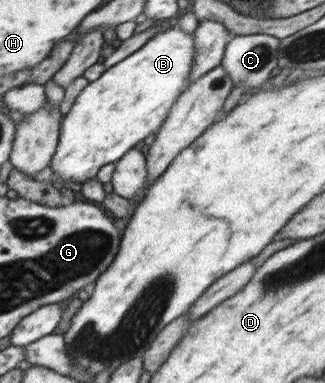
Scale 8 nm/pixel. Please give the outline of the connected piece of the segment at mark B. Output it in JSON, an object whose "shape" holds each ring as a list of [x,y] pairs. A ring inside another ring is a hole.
{"shape":[[[174,26],[156,33],[140,49],[108,68],[99,78],[88,83],[78,95],[70,112],[63,117],[59,140],[50,167],[62,181],[84,183],[97,176],[99,169],[107,163],[115,163],[130,148],[142,144],[150,133],[158,133],[172,105],[187,87],[186,80],[192,70],[194,58],[194,35]]]}

